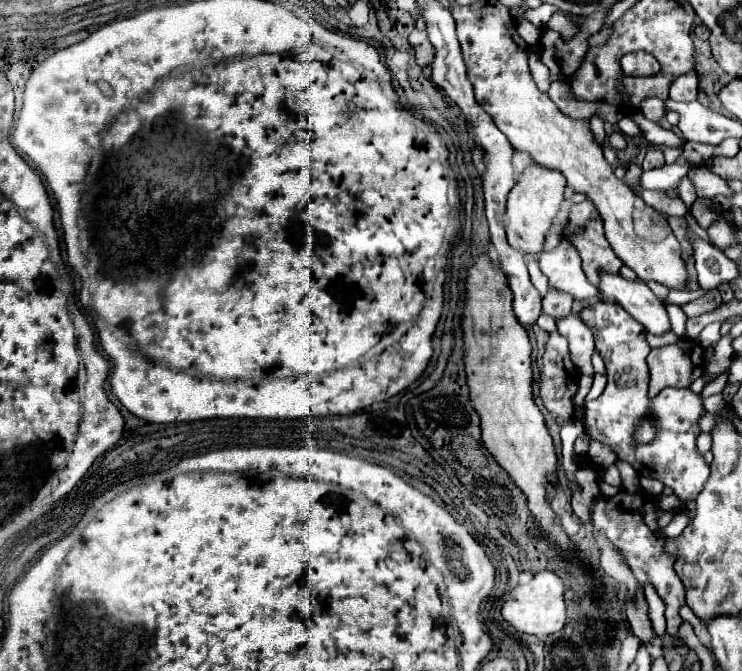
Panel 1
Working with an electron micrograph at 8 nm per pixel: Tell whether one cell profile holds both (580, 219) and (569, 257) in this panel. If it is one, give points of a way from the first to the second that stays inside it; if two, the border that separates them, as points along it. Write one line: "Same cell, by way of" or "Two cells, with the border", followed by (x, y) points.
Two cells, with the border (564, 239), (570, 240), (575, 245), (582, 258), (583, 272), (591, 281), (591, 284), (598, 287)

